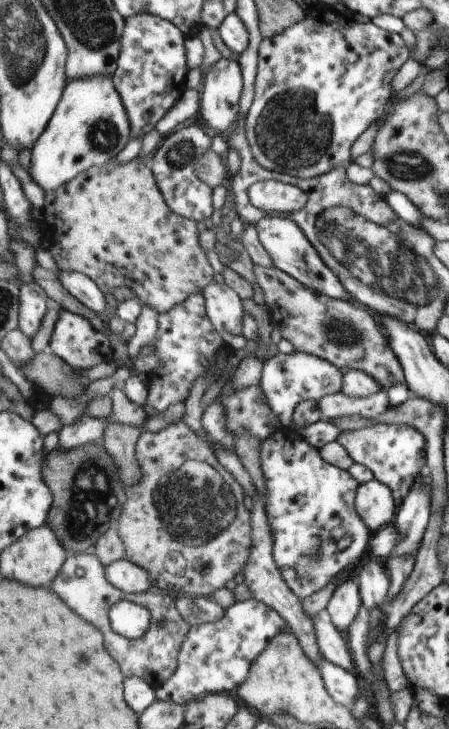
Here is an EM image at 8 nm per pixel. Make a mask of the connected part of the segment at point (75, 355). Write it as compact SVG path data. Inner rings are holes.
M59 307L58 320L54 326L48 350L67 361L76 371L85 372L104 361L115 361L116 355L110 338L96 330L90 320Z

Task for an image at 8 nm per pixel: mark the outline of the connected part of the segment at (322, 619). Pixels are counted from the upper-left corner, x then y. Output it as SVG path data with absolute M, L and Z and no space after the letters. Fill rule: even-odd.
M320 614L313 619L316 638L318 638L318 648L334 666L355 673L356 666L350 654L350 648L344 638L334 626L334 623L325 614Z

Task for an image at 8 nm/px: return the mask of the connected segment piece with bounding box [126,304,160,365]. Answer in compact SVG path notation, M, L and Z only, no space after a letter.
M146 304L142 305L142 312L140 312L140 316L138 316L138 322L136 322L138 330L134 336L127 338L126 341L126 352L128 352L128 356L132 358L133 365L135 365L136 360L138 360L140 350L156 342L159 315L159 312L156 312L154 308L150 308L150 306L146 306Z

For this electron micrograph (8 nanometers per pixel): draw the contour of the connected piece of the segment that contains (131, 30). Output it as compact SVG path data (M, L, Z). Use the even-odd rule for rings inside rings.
M140 13L125 19L122 36L120 38L120 52L113 80L120 98L124 103L126 114L132 116L131 138L140 138L154 130L158 120L170 111L186 90L186 55L184 52L184 33L178 25L156 14Z

